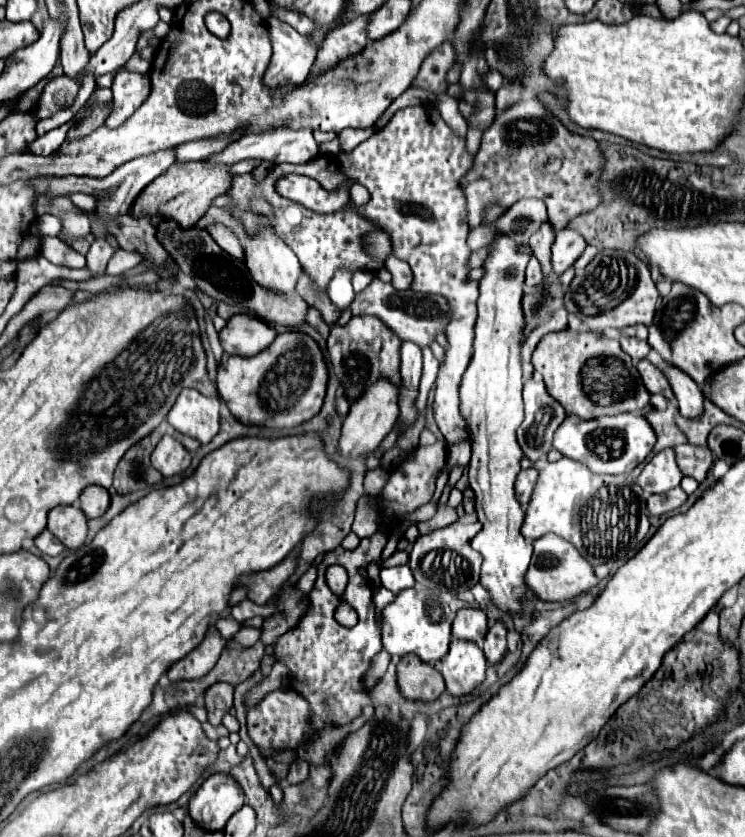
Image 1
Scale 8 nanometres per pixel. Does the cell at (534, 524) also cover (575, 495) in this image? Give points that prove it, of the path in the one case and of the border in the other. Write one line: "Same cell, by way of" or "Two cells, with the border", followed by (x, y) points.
Same cell, by way of (555, 507)

